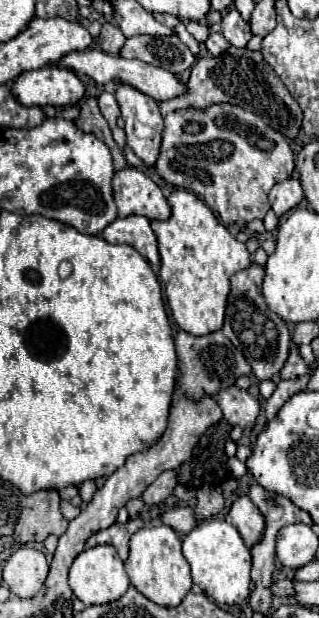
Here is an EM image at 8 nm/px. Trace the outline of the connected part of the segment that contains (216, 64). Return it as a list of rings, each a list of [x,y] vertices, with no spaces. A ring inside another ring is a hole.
[[[229,47],[227,53],[221,57],[205,57],[197,59],[197,63],[191,69],[191,77],[187,81],[187,93],[181,93],[179,97],[173,97],[171,101],[159,101],[159,109],[163,117],[175,109],[183,107],[195,107],[203,109],[211,103],[231,103],[239,105],[247,111],[253,111],[255,115],[263,117],[263,121],[283,133],[285,137],[297,137],[301,129],[303,111],[295,97],[287,91],[283,81],[277,77],[277,73],[265,63],[261,51],[249,51],[249,49],[237,49]]]

